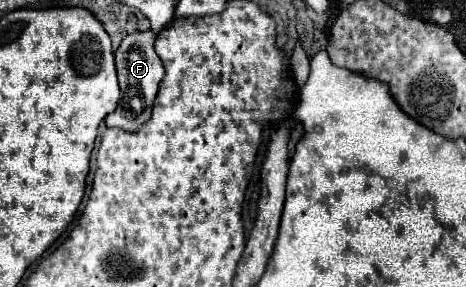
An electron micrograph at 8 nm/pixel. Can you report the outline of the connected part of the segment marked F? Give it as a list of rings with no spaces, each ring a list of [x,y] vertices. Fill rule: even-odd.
[[[138,31],[138,33],[126,35],[126,39],[120,43],[114,55],[116,55],[118,83],[120,83],[120,103],[118,103],[118,109],[106,117],[106,125],[126,129],[126,131],[138,131],[152,115],[156,91],[164,77],[162,61],[154,51],[154,33]]]

